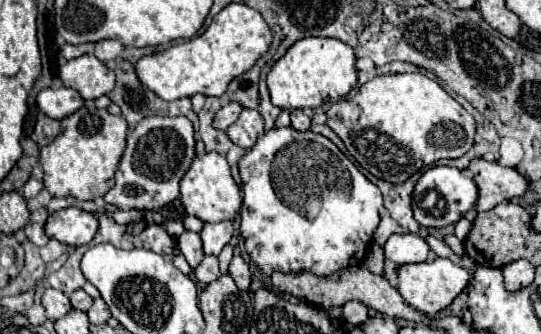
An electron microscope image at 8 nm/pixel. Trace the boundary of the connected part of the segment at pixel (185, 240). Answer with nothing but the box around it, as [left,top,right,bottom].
[178,231,204,267]

